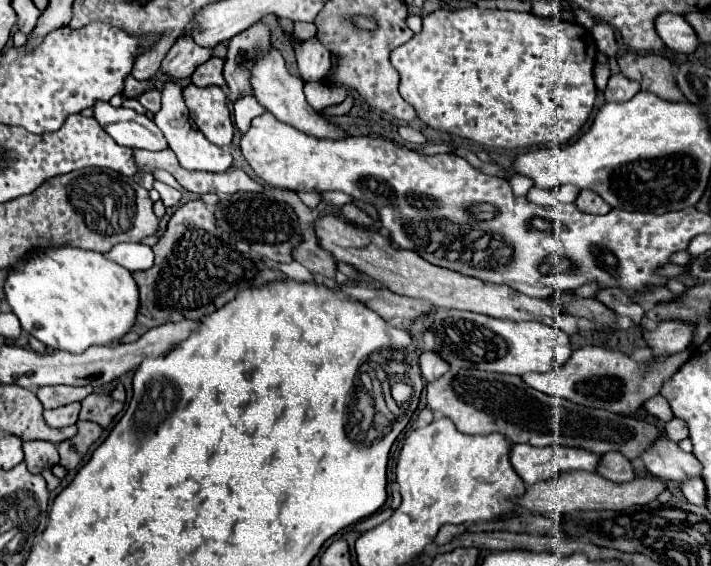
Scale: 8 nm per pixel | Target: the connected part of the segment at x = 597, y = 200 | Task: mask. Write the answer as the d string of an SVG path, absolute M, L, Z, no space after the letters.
M583 189L583 191L579 193L575 205L577 205L577 209L583 211L583 213L603 215L603 213L611 211L611 207L609 207L609 205L607 205L599 195L597 195L597 193L593 193L593 191L589 191L589 189Z

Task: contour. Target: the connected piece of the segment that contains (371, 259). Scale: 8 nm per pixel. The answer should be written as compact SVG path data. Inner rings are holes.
M321 217L315 221L317 239L323 249L335 255L337 261L345 261L353 265L355 269L363 271L365 275L381 281L387 289L399 295L407 295L419 301L427 301L435 307L445 309L465 309L473 313L483 313L495 319L509 319L509 321L539 321L539 317L559 317L565 311L559 307L553 307L547 299L535 299L527 297L507 285L495 285L491 281L479 281L475 277L461 275L451 269L443 269L437 265L431 265L423 257L419 257L415 251L395 249L395 245L385 239L375 229L365 229L351 225L339 217Z

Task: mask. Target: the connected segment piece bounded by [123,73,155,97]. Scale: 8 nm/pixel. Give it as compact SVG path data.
M129 73L129 75L127 75L127 79L125 79L123 95L125 95L125 97L139 97L141 93L145 93L147 89L151 89L152 87L155 87L153 79L139 81L139 79L135 79L135 77Z

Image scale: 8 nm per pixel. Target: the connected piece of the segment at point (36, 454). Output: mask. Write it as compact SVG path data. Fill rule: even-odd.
M25 441L25 463L31 473L41 473L43 469L51 469L59 463L57 447L49 441Z

